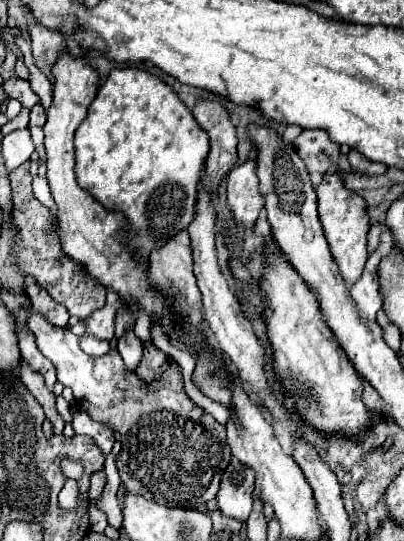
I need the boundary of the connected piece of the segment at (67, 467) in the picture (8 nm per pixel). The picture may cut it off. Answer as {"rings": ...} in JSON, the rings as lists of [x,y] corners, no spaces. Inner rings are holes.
{"rings":[[[63,457],[61,459],[61,471],[67,479],[75,479],[75,481],[81,481],[83,477],[83,463],[81,461],[73,461],[69,457]]]}

